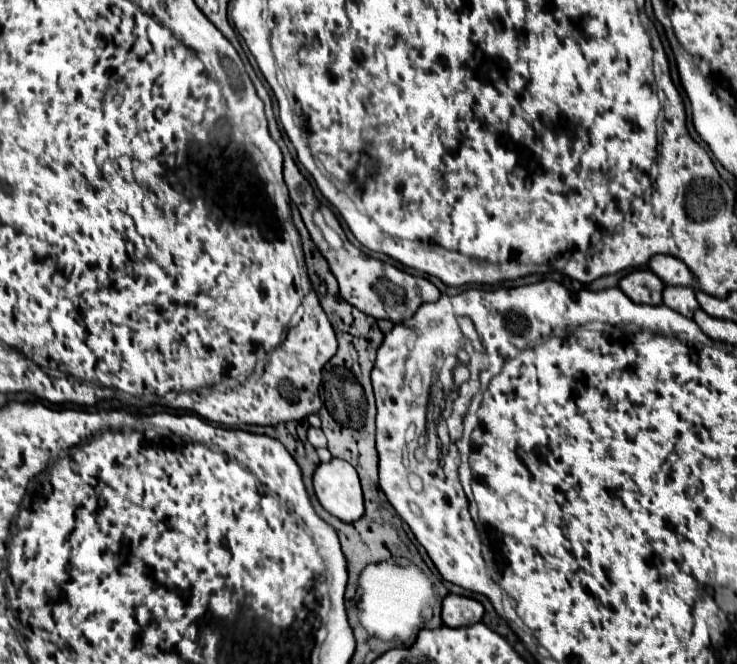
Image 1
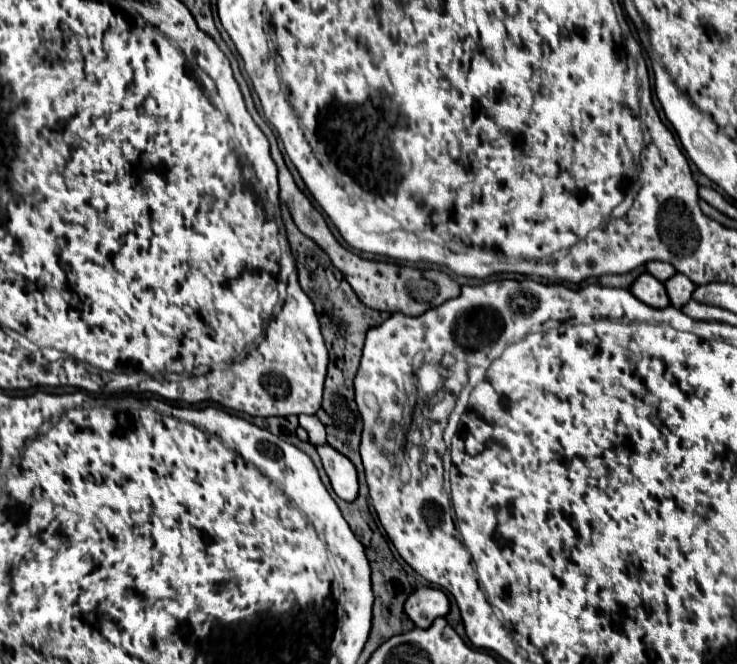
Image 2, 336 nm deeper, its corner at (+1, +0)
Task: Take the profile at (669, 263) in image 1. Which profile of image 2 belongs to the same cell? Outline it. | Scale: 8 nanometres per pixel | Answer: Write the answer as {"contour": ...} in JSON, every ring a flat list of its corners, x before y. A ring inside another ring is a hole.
{"contour":[[649,261,649,263,647,263,647,271,649,271,653,277,657,277,659,281,667,281,669,277,673,277,673,275,677,273,673,265,663,263,663,261]]}

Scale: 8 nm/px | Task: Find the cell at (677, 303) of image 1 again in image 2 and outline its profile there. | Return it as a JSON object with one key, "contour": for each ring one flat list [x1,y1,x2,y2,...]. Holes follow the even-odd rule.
{"contour":[[675,273,669,281,665,281,665,289,667,289,671,305,675,309,681,309,693,297,695,283,689,277,685,277,683,273]]}

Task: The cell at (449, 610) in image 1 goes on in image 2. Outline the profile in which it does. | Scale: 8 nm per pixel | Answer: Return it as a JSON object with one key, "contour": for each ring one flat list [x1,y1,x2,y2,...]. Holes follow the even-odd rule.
{"contour":[[421,587,413,591,405,601,405,613,421,629,429,627,437,617,445,617,449,613,449,607,449,597,441,589,431,587]]}

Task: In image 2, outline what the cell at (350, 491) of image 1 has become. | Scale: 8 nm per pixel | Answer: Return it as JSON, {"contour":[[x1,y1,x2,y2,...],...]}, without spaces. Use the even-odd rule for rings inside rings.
{"contour":[[319,445,317,451,319,451,323,467,329,475,333,491,343,501,353,501,357,497,357,489,359,489,355,465,345,455,341,455,337,449,333,449,331,445]]}

